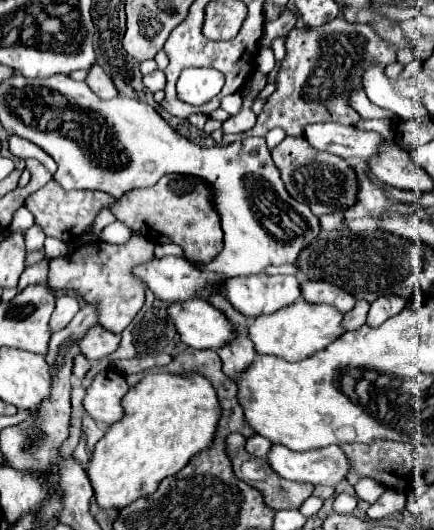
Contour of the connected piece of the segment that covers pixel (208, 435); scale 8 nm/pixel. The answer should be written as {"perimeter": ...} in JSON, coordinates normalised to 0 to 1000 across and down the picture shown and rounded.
{"perimeter":[[[339,704],[279,753],[279,768],[288,768],[279,794],[265,794],[260,802],[247,806],[237,828],[210,851],[196,885],[214,915],[224,953],[233,960],[270,960],[270,964],[316,945],[320,938],[339,938],[343,930],[357,930],[362,915],[380,900],[412,892],[449,855],[459,855],[491,832],[495,806],[505,794],[505,760],[495,734],[472,711],[445,704],[435,711],[394,708],[394,704]]]}

